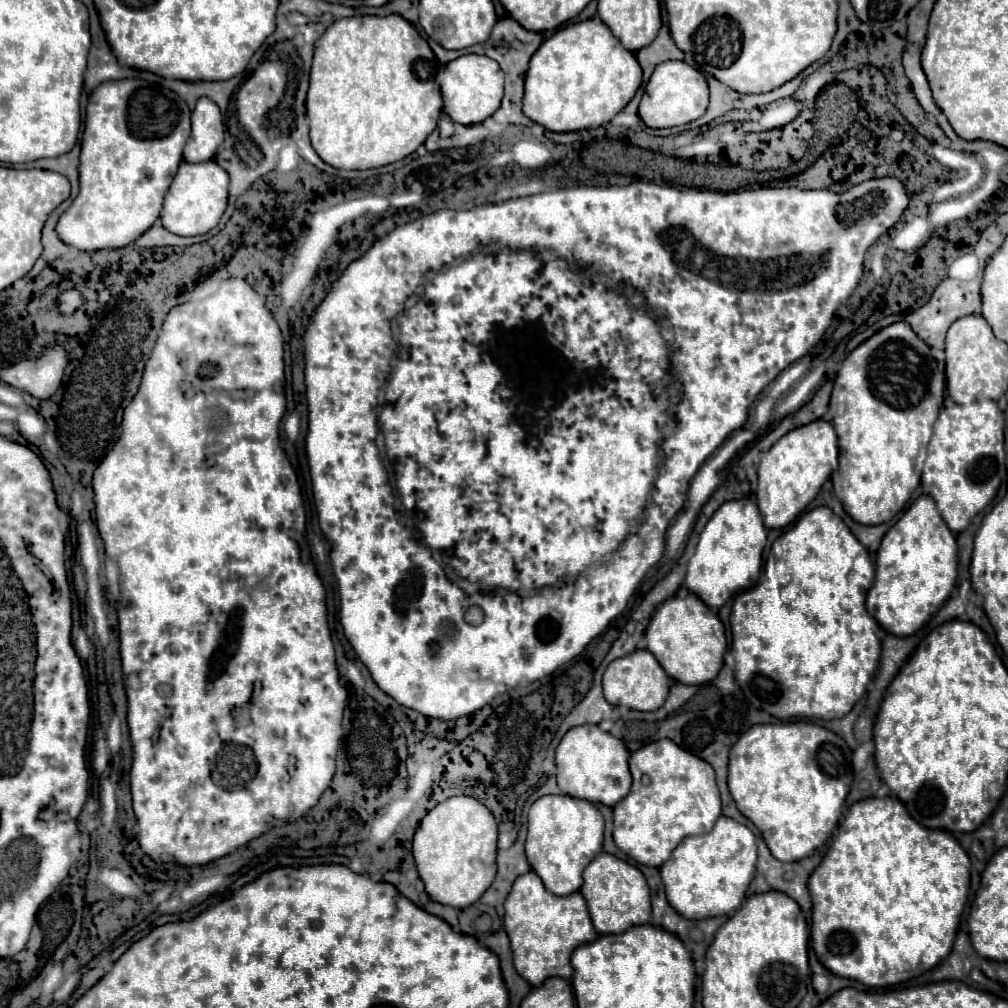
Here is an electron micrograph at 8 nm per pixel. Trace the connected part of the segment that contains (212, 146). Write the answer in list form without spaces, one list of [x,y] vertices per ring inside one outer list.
[[[201,97],[191,113],[191,123],[193,133],[185,145],[183,159],[187,163],[211,161],[217,147],[223,143],[223,117],[219,107],[211,99]]]

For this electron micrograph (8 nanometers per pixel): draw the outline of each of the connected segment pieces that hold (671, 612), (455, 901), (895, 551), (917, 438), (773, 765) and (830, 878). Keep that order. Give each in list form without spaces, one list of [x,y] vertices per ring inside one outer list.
[[[677,595],[661,603],[647,627],[647,649],[659,659],[667,675],[685,685],[709,683],[717,677],[723,667],[723,656],[727,651],[727,639],[719,617],[697,599],[697,595]]]
[[[467,795],[449,797],[429,811],[413,837],[413,859],[431,901],[465,909],[475,903],[495,879],[497,823],[491,811]]]
[[[921,495],[903,517],[885,533],[877,551],[875,583],[867,593],[867,611],[879,625],[897,635],[909,637],[919,631],[937,609],[949,599],[957,581],[957,541],[941,519],[935,501]]]
[[[905,321],[881,329],[843,361],[833,385],[829,413],[833,415],[831,421],[839,439],[839,473],[845,491],[843,507],[857,523],[877,525],[891,521],[919,487],[923,455],[931,439],[933,423],[943,409],[945,387],[945,375],[937,369],[929,345]]]
[[[779,721],[745,731],[729,755],[729,791],[737,809],[755,823],[769,851],[779,861],[799,861],[825,845],[836,829],[853,781],[851,749],[833,731],[811,721]]]
[[[871,797],[871,799],[865,799],[865,801],[853,803],[846,811],[843,821],[839,823],[839,827],[837,827],[837,831],[835,831],[831,843],[829,843],[829,851],[825,853],[821,865],[813,871],[813,875],[809,879],[809,891],[811,891],[811,899],[813,899],[811,943],[813,943],[813,949],[815,949],[815,955],[819,957],[823,967],[829,969],[831,973],[835,973],[839,977],[855,979],[866,987],[897,985],[897,983],[909,981],[909,979],[929,971],[931,967],[941,963],[953,947],[957,927],[959,927],[959,917],[961,917],[961,911],[963,911],[963,907],[967,903],[967,897],[969,897],[969,877],[971,877],[969,871],[971,871],[969,855],[957,843],[957,839],[947,831],[927,829],[927,827],[919,825],[915,819],[911,819],[907,815],[907,809],[903,807],[903,803],[897,797],[885,797],[885,799]]]

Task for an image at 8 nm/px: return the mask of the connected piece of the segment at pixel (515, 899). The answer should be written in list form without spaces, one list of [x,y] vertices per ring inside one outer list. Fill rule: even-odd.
[[[533,871],[521,875],[513,883],[513,889],[505,901],[503,927],[511,941],[515,969],[533,987],[539,987],[539,983],[549,977],[569,979],[573,975],[573,967],[569,963],[573,949],[599,937],[591,923],[583,895],[571,893],[567,897],[557,897],[543,887],[539,875]]]

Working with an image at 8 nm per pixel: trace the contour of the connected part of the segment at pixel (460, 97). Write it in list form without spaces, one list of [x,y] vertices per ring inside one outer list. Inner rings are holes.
[[[461,55],[455,61],[447,63],[439,75],[437,81],[441,85],[443,95],[443,111],[455,121],[463,125],[475,125],[483,123],[487,117],[491,117],[503,99],[503,71],[499,63],[487,55]]]

